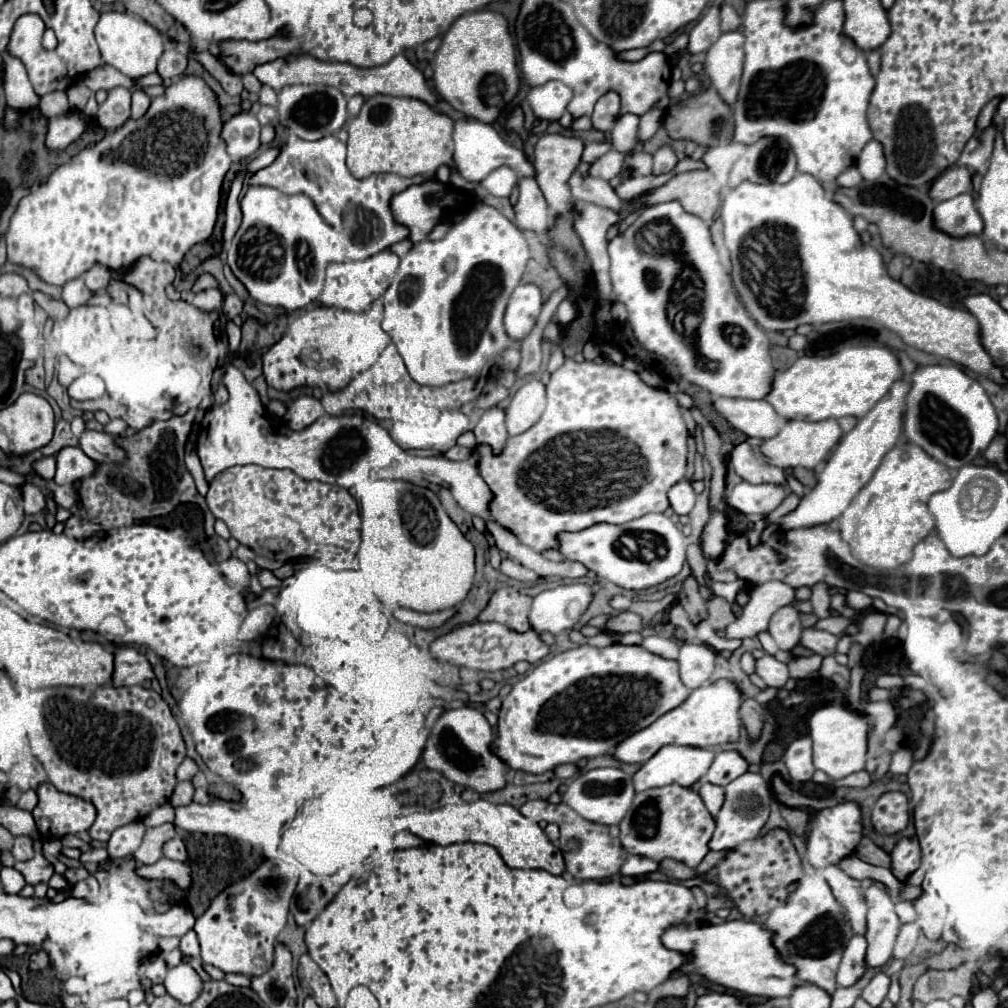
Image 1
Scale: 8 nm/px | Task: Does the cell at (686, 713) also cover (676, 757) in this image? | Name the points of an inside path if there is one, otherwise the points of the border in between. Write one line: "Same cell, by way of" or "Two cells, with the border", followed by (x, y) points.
Two cells, with the border (637, 767), (649, 760), (654, 753), (658, 752), (658, 749), (668, 745), (713, 750)

